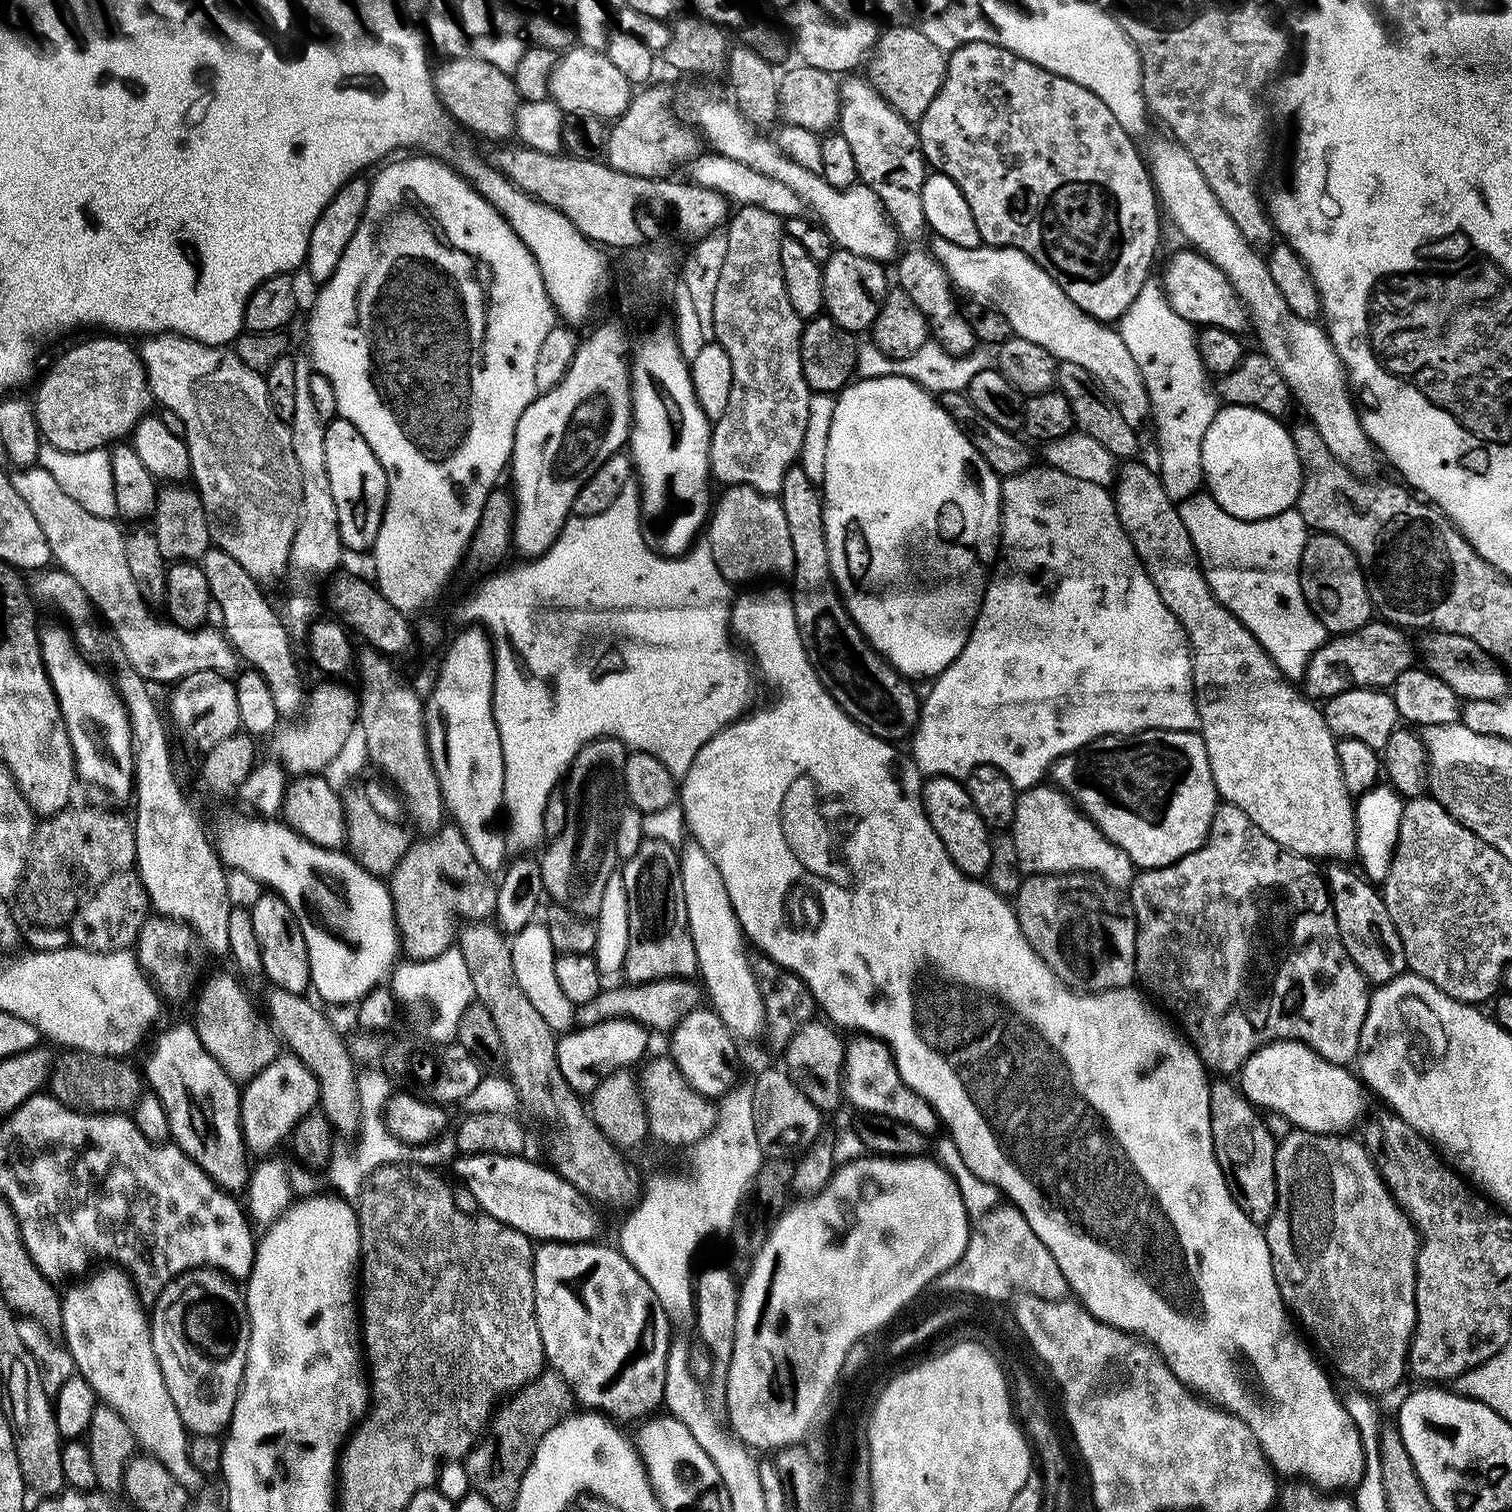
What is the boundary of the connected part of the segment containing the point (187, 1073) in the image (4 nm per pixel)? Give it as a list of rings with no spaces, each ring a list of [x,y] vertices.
[[[180,1024],[162,1031],[156,1038],[150,1054],[142,1067],[145,1081],[148,1082],[155,1097],[163,1102],[167,1112],[169,1137],[177,1148],[200,1167],[218,1187],[227,1192],[243,1191],[250,1179],[246,1168],[248,1151],[244,1145],[240,1124],[240,1088],[227,1074],[225,1069],[207,1052],[191,1024]]]

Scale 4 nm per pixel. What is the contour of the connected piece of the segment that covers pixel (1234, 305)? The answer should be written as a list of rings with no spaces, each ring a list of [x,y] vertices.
[[[1186,251],[1188,252],[1178,253],[1173,260],[1168,260],[1164,264],[1162,287],[1174,314],[1178,314],[1193,326],[1208,325],[1224,328],[1235,334],[1242,333],[1244,327],[1249,327],[1249,314],[1226,274],[1199,252]]]

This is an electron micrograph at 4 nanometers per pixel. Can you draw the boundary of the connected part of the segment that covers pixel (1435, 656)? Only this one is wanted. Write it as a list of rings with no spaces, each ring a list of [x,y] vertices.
[[[1449,632],[1429,633],[1422,642],[1425,669],[1444,680],[1464,700],[1503,699],[1509,693],[1505,669],[1476,642]]]

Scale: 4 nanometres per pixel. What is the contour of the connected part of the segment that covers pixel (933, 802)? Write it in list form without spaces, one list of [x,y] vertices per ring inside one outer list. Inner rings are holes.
[[[934,776],[923,781],[922,799],[930,826],[938,834],[948,857],[958,866],[958,870],[973,878],[983,877],[990,866],[992,840],[988,825],[978,810],[974,810],[974,802],[970,802],[967,787],[959,779]]]

